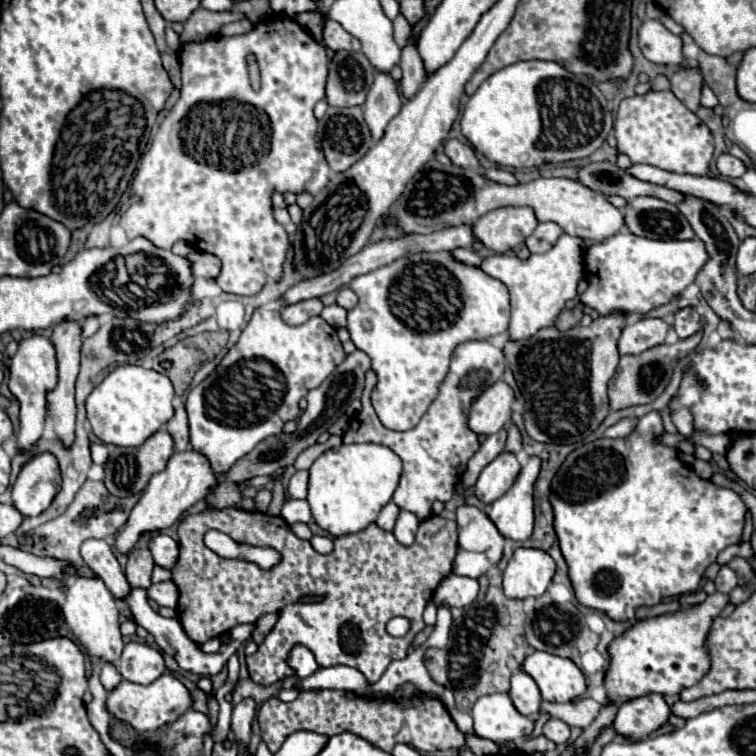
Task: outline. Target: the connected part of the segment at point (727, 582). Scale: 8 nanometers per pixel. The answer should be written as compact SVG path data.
M722 566L714 582L716 582L718 592L732 592L736 588L736 574L728 566Z

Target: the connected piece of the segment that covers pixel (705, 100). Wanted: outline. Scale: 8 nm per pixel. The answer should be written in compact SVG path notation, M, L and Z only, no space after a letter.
M703 81L701 92L701 106L706 106L706 108L714 108L714 106L718 104L718 98L714 96L714 92L708 88L708 84L706 84L705 81Z

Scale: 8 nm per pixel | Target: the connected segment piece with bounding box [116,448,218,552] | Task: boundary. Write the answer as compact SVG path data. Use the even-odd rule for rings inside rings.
M188 448L184 452L174 452L166 468L150 478L126 526L116 534L116 550L128 552L138 542L142 532L154 532L172 526L190 506L194 506L198 500L204 500L206 494L210 494L210 490L214 490L216 484L218 478L210 470L210 460L204 454L198 454L198 450L194 448Z

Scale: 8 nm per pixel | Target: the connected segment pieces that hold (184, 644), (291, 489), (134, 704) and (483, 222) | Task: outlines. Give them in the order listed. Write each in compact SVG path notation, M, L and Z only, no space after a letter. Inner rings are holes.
M132 588L130 596L128 596L124 602L130 606L130 610L132 610L134 618L136 618L136 624L144 626L144 628L156 638L156 644L160 646L160 650L166 652L166 654L170 654L170 656L178 662L178 666L180 666L182 670L192 672L192 674L198 674L198 676L214 676L214 674L220 674L228 658L230 658L230 656L238 650L238 646L240 646L242 642L246 642L248 636L254 632L254 624L236 626L236 628L232 630L230 640L226 640L226 642L222 644L222 648L220 648L216 654L206 654L206 652L202 652L202 650L186 636L186 632L182 630L182 626L180 626L180 622L178 622L176 618L162 618L158 612L154 612L154 610L150 608L148 596L146 596L146 590L144 590L144 588ZM234 636L242 636L242 638L234 638Z
M298 470L290 482L288 482L288 494L292 498L300 498L304 500L306 498L306 486L308 486L308 470Z
M162 674L158 680L154 680L148 686L140 686L140 684L122 680L112 692L108 692L108 698L106 698L108 714L122 720L122 722L128 722L138 732L152 732L152 730L168 724L168 722L174 722L190 706L192 706L190 692L172 674Z
M530 206L496 208L474 224L474 234L494 252L506 252L522 244L538 226Z

